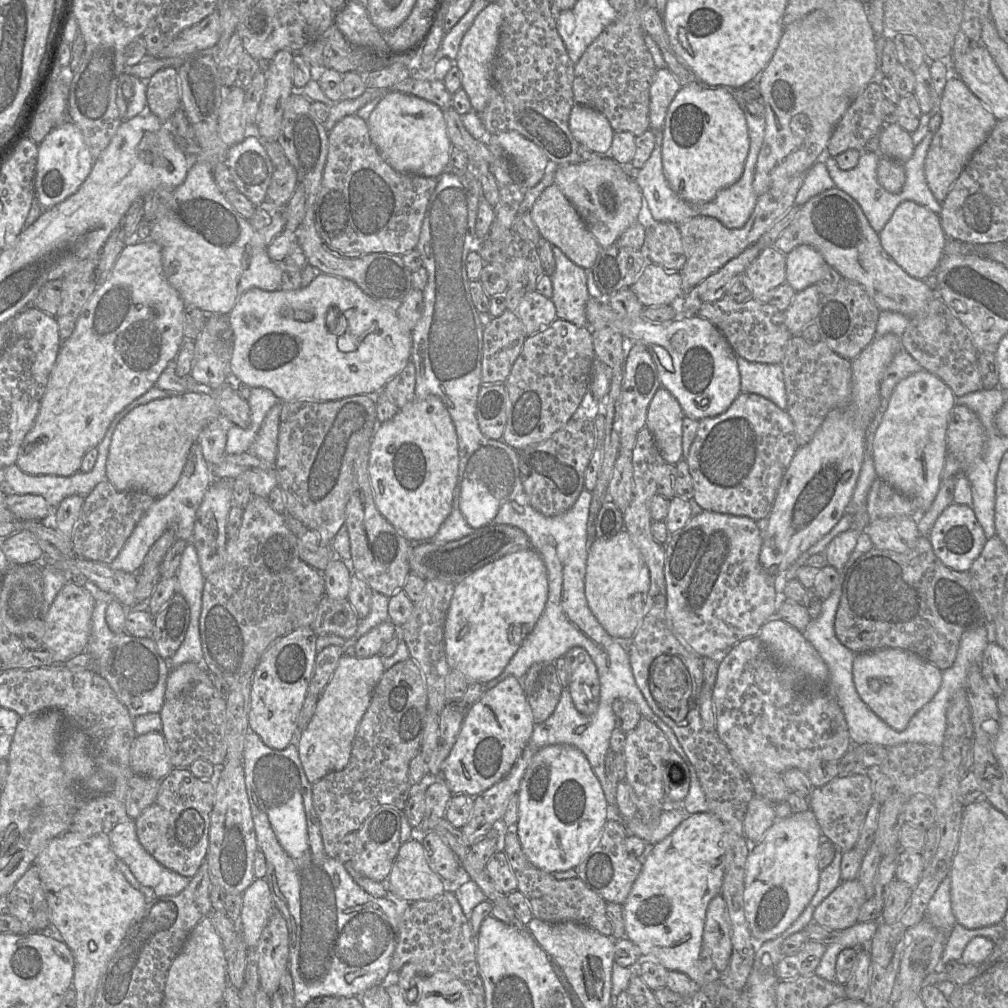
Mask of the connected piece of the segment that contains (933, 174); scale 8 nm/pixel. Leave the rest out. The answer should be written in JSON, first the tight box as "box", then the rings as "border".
{"box":[925,74,997,202],"border":[[[951,74],[938,102],[942,116],[940,128],[934,134],[925,160],[925,177],[939,202],[943,202],[976,150],[993,130],[997,119],[981,100],[957,76]]]}

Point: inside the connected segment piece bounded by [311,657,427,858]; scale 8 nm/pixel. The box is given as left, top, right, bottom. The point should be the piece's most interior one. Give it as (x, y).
(389, 735)

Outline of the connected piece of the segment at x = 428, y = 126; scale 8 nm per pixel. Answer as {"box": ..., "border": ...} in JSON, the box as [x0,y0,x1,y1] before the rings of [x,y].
{"box":[367,92,453,178],"border":[[[389,92],[372,111],[367,124],[371,141],[396,171],[438,178],[448,169],[453,145],[447,134],[444,113],[436,104],[414,95]]]}

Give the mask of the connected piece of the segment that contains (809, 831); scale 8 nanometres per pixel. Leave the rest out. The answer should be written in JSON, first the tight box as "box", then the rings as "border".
{"box":[743,809,821,943],"border":[[[808,809],[776,819],[762,840],[750,846],[743,900],[745,918],[757,943],[764,943],[784,932],[815,895],[821,872],[817,863],[821,836],[815,814]]]}

